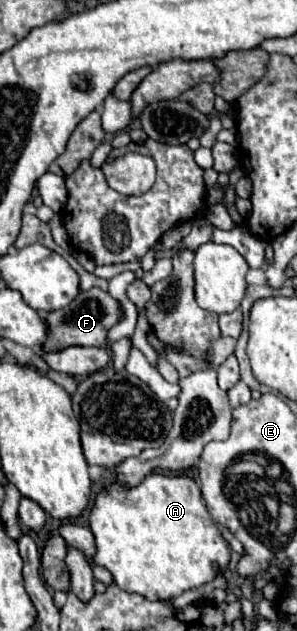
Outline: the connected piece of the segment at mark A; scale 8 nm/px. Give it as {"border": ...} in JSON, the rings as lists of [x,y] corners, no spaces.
{"border":[[[147,475],[137,487],[123,489],[121,485],[113,483],[97,495],[95,507],[91,509],[91,531],[95,535],[95,563],[103,565],[111,571],[115,585],[127,593],[143,595],[149,601],[161,601],[177,597],[189,589],[197,589],[217,575],[221,575],[229,567],[231,547],[221,535],[221,529],[207,513],[207,507],[201,499],[201,489],[195,479],[179,475],[179,477],[165,477],[165,475]]]}

